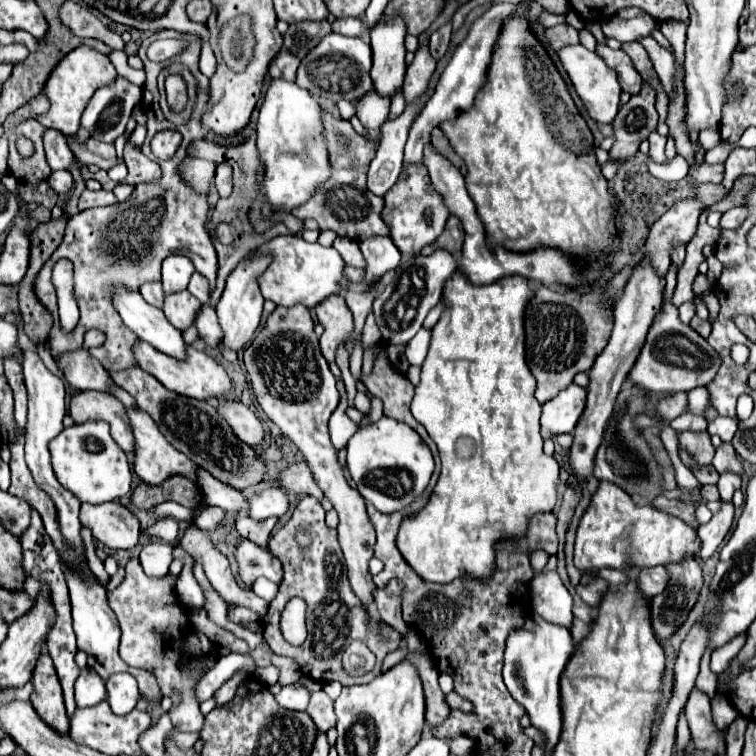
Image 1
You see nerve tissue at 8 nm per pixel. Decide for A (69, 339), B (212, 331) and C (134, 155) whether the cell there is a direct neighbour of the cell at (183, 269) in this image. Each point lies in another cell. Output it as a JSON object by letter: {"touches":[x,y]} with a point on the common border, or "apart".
{"A":{"touches":[176,254]},"B":"apart","C":"apart"}

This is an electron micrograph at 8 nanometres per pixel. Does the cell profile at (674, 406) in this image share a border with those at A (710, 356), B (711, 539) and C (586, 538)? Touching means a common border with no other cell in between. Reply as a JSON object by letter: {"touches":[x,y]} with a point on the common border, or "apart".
{"A":{"touches":[678,391]},"B":"apart","C":"apart"}

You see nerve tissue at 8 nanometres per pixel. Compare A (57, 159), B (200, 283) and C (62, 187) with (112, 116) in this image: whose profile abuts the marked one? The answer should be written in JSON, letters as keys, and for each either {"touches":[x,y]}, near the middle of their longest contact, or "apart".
{"A":"apart","B":"apart","C":"apart"}

